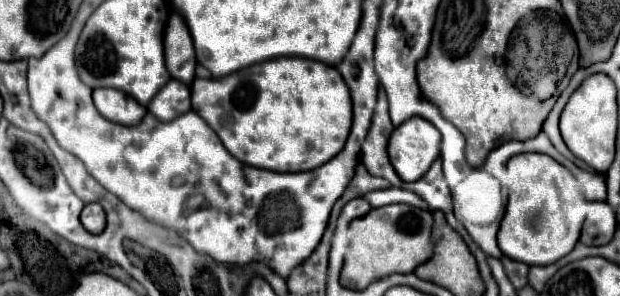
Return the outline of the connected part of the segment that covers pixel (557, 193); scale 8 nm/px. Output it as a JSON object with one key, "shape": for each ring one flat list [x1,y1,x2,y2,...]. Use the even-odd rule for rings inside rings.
{"shape":[[517,154,507,162,507,206,497,234,497,244,501,252,513,260,525,262,529,266,547,266,567,256,579,240,581,222,585,220,587,200,573,174,557,164,547,154]]}

